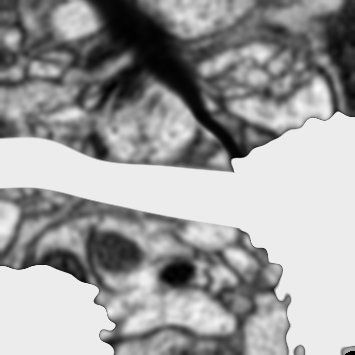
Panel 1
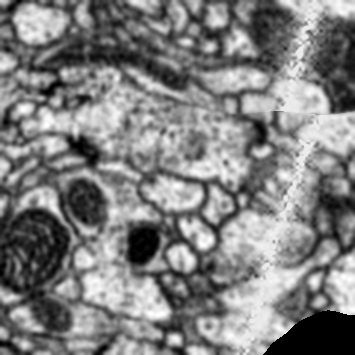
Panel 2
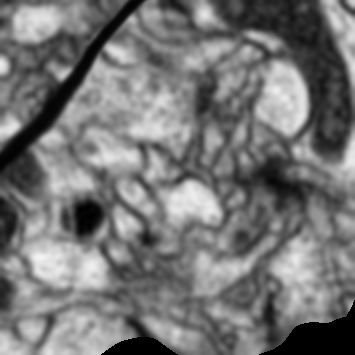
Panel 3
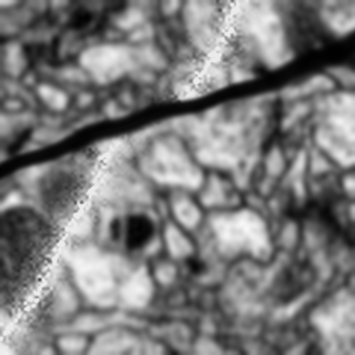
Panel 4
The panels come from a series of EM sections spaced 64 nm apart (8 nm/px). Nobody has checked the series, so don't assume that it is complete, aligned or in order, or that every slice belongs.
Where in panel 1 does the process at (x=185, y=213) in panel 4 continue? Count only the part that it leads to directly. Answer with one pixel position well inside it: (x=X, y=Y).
(x=245, y=264)

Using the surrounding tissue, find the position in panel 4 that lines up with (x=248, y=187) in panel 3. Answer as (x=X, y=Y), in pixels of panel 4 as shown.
(x=301, y=222)

